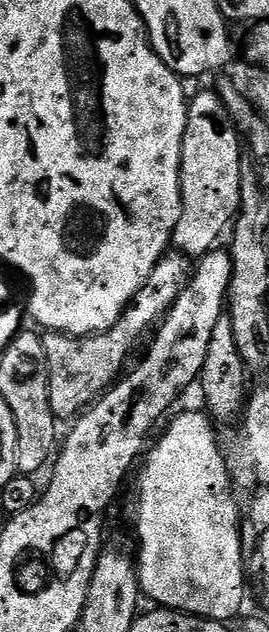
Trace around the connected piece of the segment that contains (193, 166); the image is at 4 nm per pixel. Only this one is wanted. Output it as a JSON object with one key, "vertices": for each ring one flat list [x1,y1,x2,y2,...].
{"vertices":[[217,91,189,97,182,143,182,209,172,241,173,247,191,258,215,251,222,231,235,222,241,206,240,166,244,141]]}

